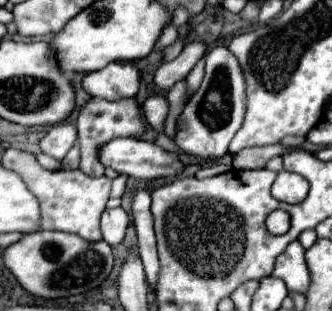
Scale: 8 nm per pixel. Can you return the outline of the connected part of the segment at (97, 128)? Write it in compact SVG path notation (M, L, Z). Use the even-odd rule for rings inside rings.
M90 98L80 114L78 114L78 144L80 144L80 152L82 152L82 158L80 158L79 168L84 174L90 174L90 176L103 176L105 173L105 167L102 165L98 158L98 148L102 144L108 143L108 140L116 138L116 136L132 136L132 138L140 138L144 132L146 132L146 122L142 120L142 112L140 112L140 104L136 102L136 98L126 98L126 100L98 100L98 98Z

